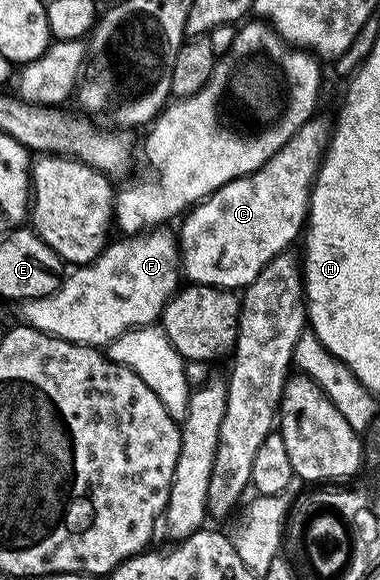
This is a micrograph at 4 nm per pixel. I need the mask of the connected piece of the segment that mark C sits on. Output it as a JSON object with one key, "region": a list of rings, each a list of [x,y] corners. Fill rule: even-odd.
{"region":[[[315,115],[260,166],[255,173],[246,177],[237,177],[224,187],[210,194],[204,201],[199,201],[181,218],[182,230],[177,230],[178,256],[180,258],[180,273],[193,284],[216,286],[220,289],[240,291],[249,286],[260,271],[276,255],[287,252],[294,240],[299,240],[308,220],[310,207],[310,190],[314,184],[314,177],[318,168],[322,166],[322,157],[326,154],[326,147],[330,144],[332,132],[331,122],[325,121],[321,115]]]}

